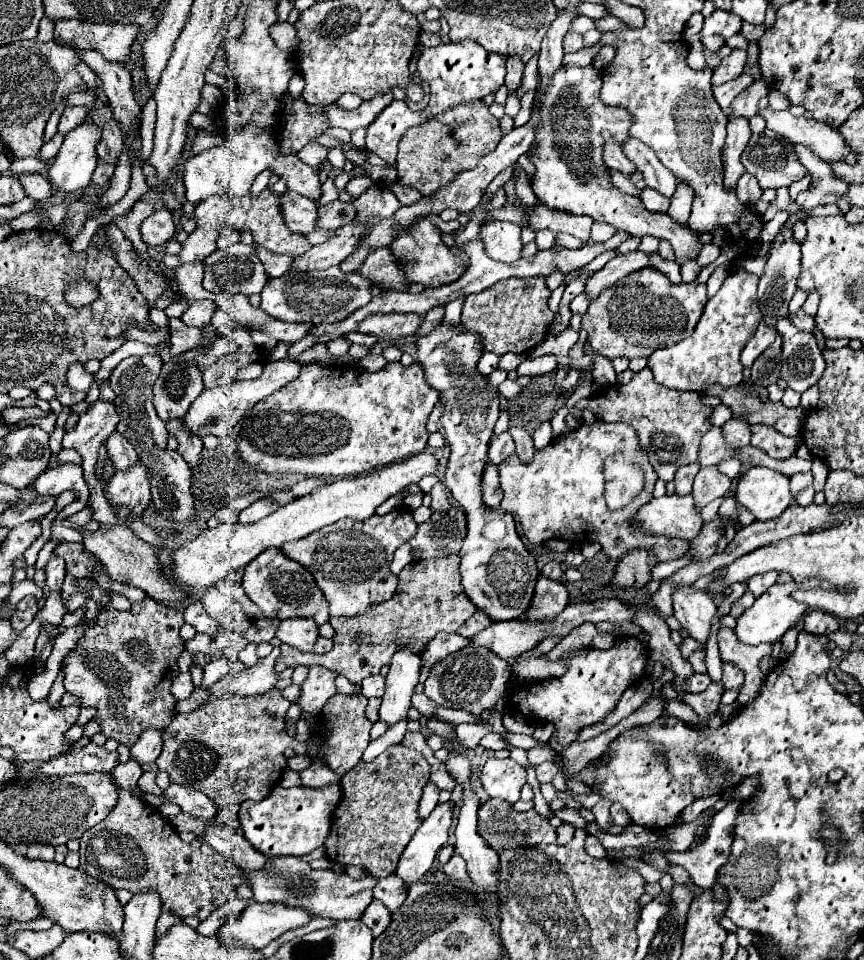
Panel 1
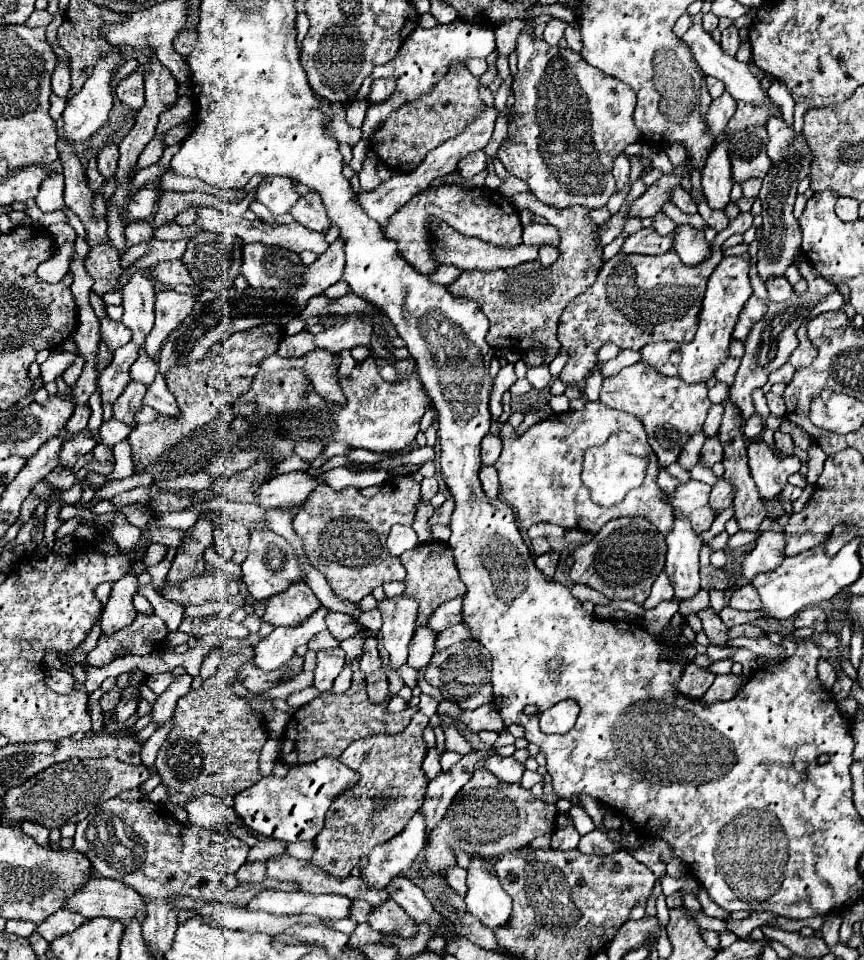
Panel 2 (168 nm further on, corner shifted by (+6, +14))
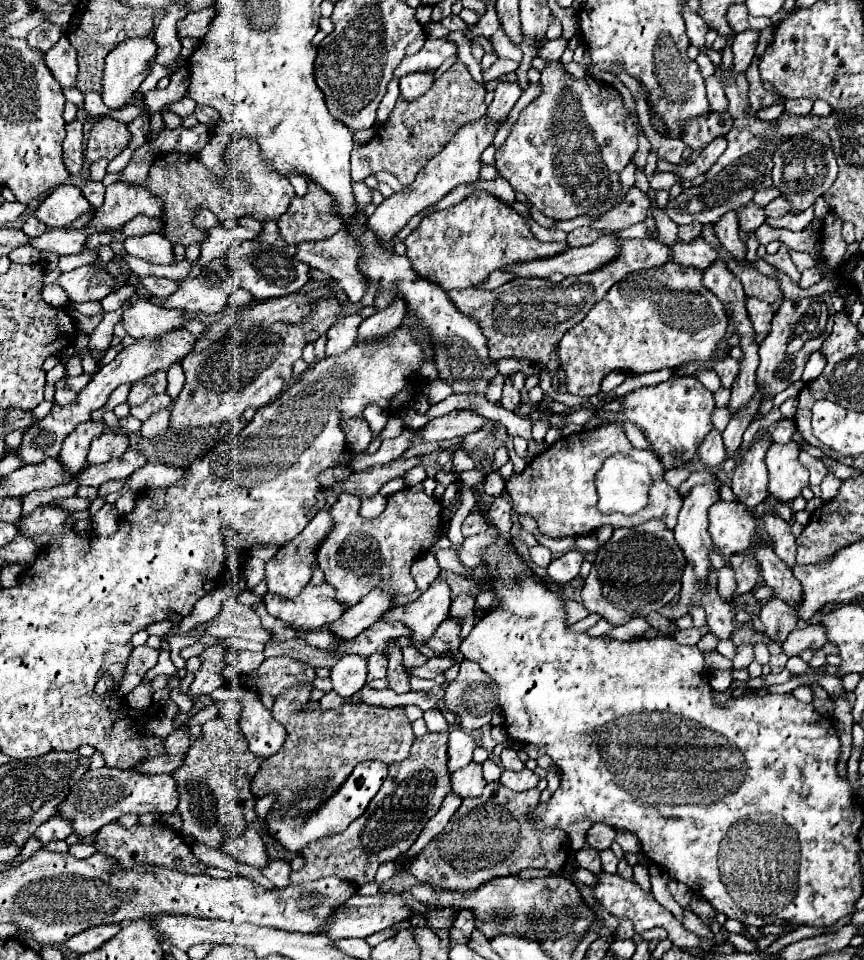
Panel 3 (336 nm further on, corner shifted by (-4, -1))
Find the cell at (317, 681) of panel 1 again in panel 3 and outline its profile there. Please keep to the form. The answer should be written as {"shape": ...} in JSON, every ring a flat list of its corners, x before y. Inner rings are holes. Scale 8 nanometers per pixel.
{"shape":[[356,654,342,656,338,664,330,670,330,680,338,696,352,696,366,682,366,658,360,658]]}

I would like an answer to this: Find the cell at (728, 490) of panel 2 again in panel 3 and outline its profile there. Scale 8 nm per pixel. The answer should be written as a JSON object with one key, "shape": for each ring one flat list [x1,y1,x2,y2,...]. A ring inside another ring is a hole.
{"shape":[[760,434,750,446,750,450,742,456,740,464,732,474,730,486,732,486,732,492,736,494,736,502,738,504,752,502,752,506,746,506,746,508,754,508,768,496,768,472,766,472,764,456,770,444,772,444,770,436]]}

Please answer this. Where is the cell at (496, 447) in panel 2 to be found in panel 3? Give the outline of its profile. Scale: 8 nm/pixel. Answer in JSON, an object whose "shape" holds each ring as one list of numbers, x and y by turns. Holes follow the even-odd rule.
{"shape":[[496,470,496,472,492,472,492,474,486,476,482,490,484,490,488,496,500,496,500,494,504,492,504,478,500,476,500,470]]}

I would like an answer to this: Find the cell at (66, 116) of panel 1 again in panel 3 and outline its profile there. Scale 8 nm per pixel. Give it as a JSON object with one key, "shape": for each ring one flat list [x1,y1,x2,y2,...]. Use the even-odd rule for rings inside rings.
{"shape":[[62,36,58,40,58,44,44,54,44,60,62,88,74,88,76,86,76,76,78,76,76,50,72,48,72,44,68,42,66,36]]}

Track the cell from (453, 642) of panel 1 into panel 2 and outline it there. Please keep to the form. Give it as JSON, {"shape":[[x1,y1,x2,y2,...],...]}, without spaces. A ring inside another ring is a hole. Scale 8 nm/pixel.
{"shape":[[418,627,412,641,410,641,408,665,414,669,426,667,430,657,434,655,434,643,436,643,436,633,426,627]]}

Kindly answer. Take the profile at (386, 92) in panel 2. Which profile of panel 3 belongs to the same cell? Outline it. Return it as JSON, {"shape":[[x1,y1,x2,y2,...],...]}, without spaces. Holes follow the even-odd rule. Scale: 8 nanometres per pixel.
{"shape":[[414,72,414,74,408,74,408,76,400,78,400,96,406,102,410,102,410,100,416,100,422,94,426,94,430,86,432,86,432,74]]}

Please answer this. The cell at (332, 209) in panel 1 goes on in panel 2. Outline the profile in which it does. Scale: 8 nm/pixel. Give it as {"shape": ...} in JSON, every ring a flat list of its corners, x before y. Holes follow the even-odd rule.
{"shape":[[308,191,306,195,302,195,296,201,294,209,290,209,290,213,306,229,324,231,326,227,330,227,330,221,328,221,328,215,326,215,326,207,322,205,318,193,314,193,314,191]]}

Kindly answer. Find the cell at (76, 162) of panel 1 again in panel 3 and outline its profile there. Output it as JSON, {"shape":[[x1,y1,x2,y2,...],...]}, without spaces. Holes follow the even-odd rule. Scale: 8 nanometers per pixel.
{"shape":[[146,36,146,38,126,40,124,44,116,46,116,48,106,56,100,96,102,96,102,102,104,102,110,110,120,110,122,106,126,106,126,104,132,100,132,94,138,90,138,86,142,84,142,80,148,76,150,66,154,64,154,60,152,60,154,52,156,52,156,44,152,44,152,36]]}

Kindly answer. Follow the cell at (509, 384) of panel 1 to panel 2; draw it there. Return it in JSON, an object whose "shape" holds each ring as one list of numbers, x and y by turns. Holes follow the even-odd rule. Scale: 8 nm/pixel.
{"shape":[[540,365,529,368,526,374,526,378,528,381,530,381,532,386,539,391,549,386,552,381,552,376,547,365]]}

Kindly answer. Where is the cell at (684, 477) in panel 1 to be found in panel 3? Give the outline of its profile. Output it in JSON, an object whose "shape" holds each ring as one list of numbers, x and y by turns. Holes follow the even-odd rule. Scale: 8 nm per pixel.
{"shape":[[712,430,704,438,702,446,698,448,698,460,708,468,716,468,724,458,726,458,726,452,722,444,722,434,718,430]]}

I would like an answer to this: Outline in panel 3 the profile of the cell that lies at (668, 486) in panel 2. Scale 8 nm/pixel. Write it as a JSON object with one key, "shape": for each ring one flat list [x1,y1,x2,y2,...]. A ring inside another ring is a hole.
{"shape":[[694,486,678,514,674,536,688,562,694,566,698,582,704,582,712,570,710,552,714,548,708,536,708,508,718,500,718,486]]}

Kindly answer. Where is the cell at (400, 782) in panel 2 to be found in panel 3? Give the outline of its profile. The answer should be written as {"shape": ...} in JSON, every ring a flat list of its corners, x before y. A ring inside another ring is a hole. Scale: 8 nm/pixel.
{"shape":[[428,732,420,738,416,738,412,744,412,752,410,752,412,756,408,760,402,760,400,764,392,764,388,768,388,776,386,776,382,788,378,790,378,794,368,804,366,812,356,822,352,822,344,832,332,836,330,840,310,844,304,850,306,866,300,872,290,872,290,884,302,884,302,882,310,882,310,880,322,880,328,876,338,876,344,882,362,886,362,884,374,880,380,864,392,862,392,860,396,860,396,856,400,856,400,852,406,852,410,848,410,844,422,832,424,824,438,812,442,800,450,792,450,788,448,788,450,776,448,776,448,770,444,768,444,764,446,764,446,748,444,748,446,736,448,736,446,732,444,734]]}

